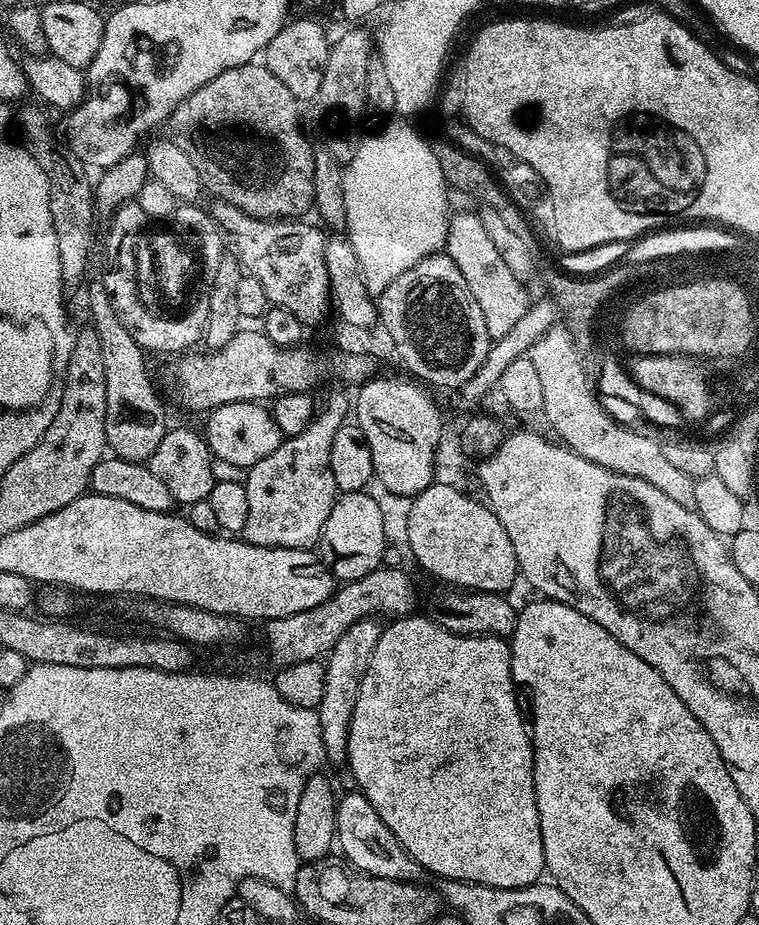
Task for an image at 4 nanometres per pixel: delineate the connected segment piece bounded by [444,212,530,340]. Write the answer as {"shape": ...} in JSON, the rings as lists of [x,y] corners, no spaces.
{"shape":[[[474,212],[453,213],[449,219],[447,242],[444,248],[446,254],[458,266],[478,306],[482,307],[482,316],[486,319],[489,337],[497,340],[507,335],[527,311],[530,298],[522,286],[521,277],[510,270],[504,256],[495,249],[494,242],[490,241],[490,236],[482,226],[479,215]]]}

